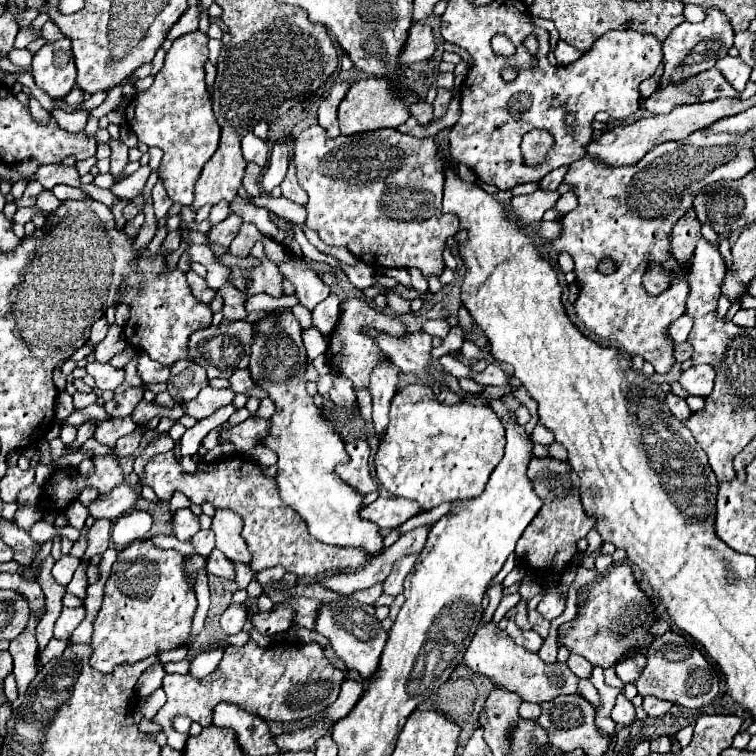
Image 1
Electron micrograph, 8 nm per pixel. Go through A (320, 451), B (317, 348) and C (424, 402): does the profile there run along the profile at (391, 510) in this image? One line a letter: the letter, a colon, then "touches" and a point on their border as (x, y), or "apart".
A: touches (367, 519)
B: apart
C: touches (409, 499)

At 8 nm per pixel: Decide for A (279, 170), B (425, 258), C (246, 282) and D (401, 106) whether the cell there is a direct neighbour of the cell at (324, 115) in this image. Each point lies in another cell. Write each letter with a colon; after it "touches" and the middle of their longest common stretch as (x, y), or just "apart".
A: apart
B: touches (326, 132)
C: apart
D: touches (338, 107)

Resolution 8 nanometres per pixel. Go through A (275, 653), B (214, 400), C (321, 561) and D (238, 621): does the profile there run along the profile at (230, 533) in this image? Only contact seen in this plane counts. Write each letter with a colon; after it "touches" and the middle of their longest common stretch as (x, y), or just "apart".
A: apart
B: apart
C: touches (240, 530)
D: apart

